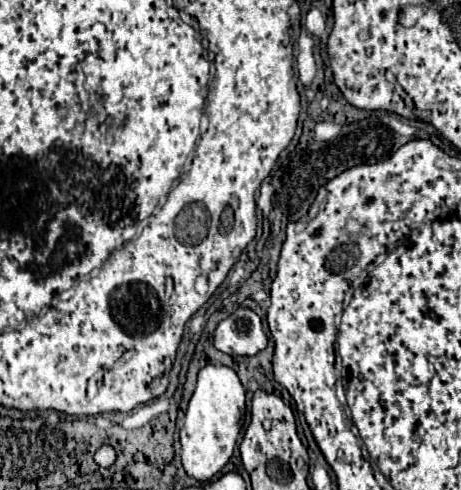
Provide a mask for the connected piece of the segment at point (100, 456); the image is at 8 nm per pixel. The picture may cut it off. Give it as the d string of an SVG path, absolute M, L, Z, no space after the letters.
M101 446L97 452L95 452L95 462L101 466L101 468L109 468L113 462L115 462L115 448L113 446Z

